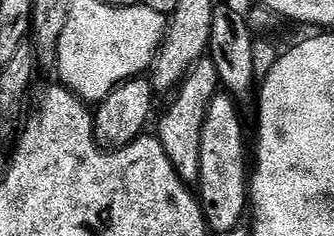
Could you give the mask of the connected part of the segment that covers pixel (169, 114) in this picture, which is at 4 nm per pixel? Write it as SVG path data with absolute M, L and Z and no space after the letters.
M208 56L199 59L172 95L173 103L166 108L165 115L155 130L155 136L163 144L163 152L167 152L167 160L171 160L171 164L177 169L177 175L187 184L197 184L201 181L203 126L211 100L221 89L219 72L215 72L213 61Z

